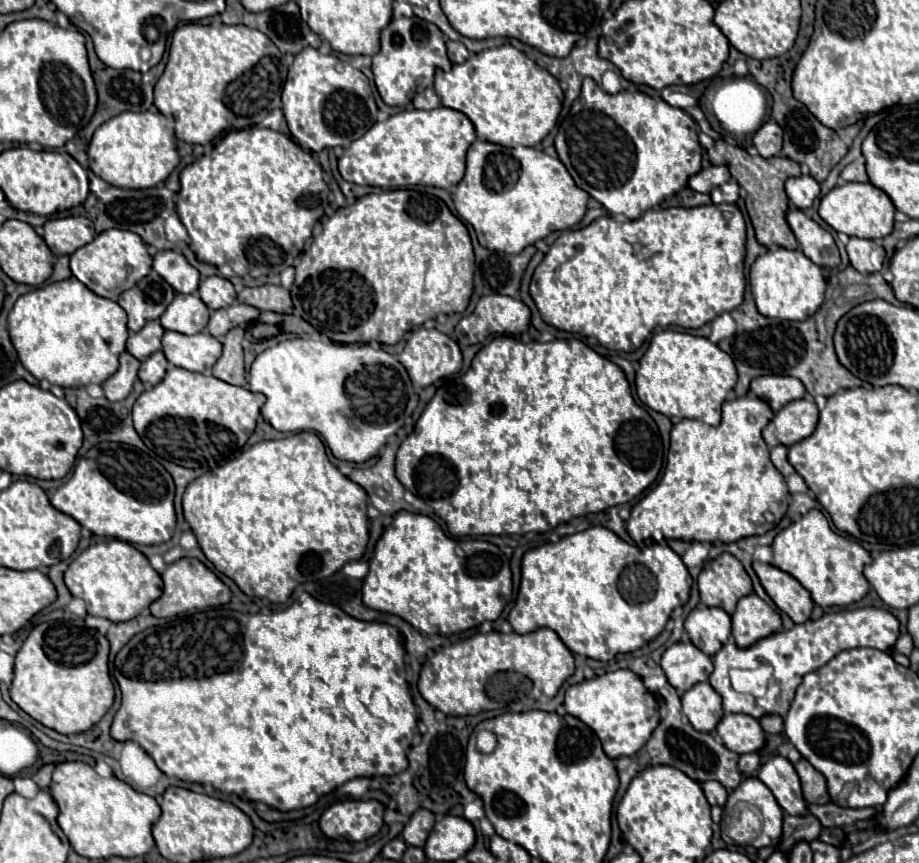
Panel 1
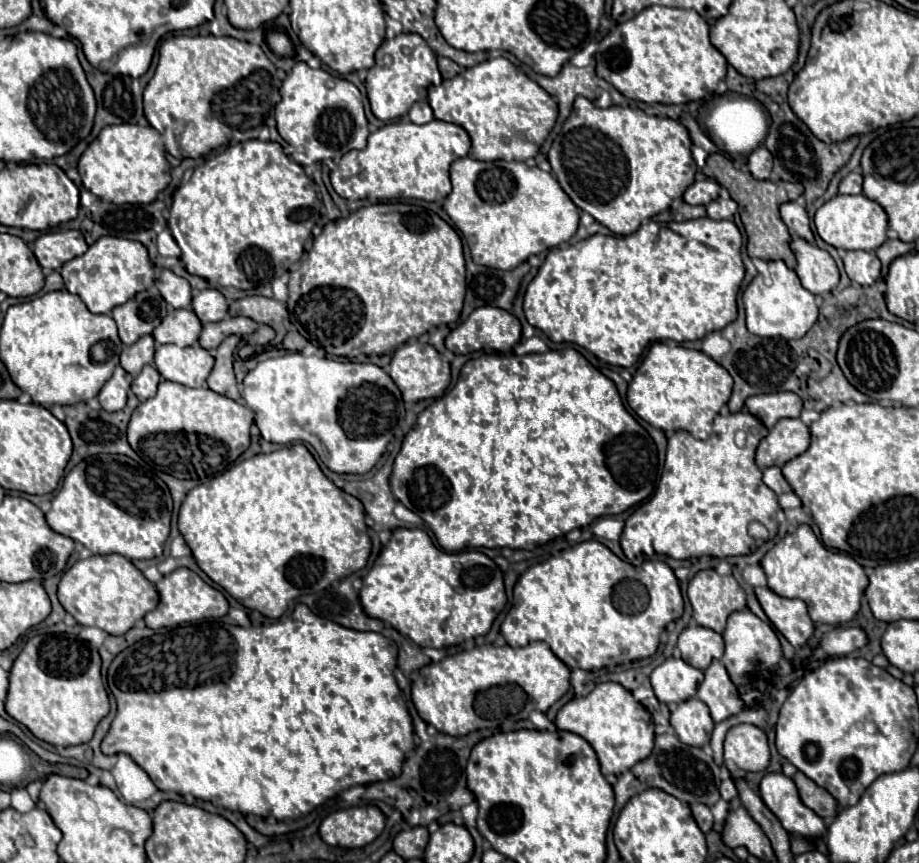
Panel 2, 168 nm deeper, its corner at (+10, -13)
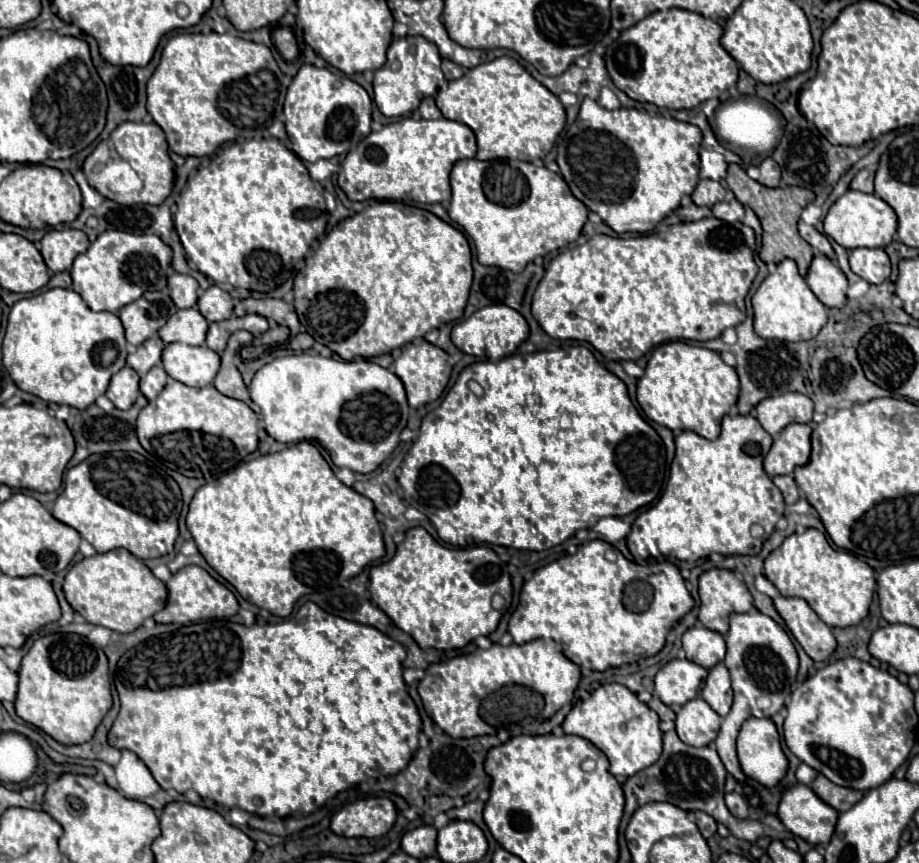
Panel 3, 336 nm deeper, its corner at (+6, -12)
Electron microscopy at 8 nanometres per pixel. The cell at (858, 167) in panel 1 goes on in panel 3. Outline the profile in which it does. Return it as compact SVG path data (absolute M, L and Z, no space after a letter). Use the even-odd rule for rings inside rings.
M863 168L863 170L859 170L859 172L853 176L849 188L851 188L851 190L859 190L859 192L871 194L871 192L873 192L873 176L875 176L873 170Z

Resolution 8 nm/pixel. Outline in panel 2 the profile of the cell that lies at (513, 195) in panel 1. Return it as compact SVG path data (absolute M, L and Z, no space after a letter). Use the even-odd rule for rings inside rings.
M461 157L451 163L451 195L443 209L469 241L471 257L477 265L493 269L513 269L531 255L567 243L579 225L577 205L561 191L551 173L529 167L521 161L475 161Z

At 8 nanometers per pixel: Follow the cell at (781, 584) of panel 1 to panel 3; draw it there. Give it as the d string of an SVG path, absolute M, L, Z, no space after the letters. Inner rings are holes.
M775 596L773 606L785 620L795 640L815 662L825 660L829 654L833 654L837 642L831 634L831 628L819 620L819 616L803 598Z

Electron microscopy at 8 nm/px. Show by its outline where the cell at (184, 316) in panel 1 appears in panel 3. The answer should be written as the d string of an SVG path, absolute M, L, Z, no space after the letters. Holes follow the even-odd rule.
M197 308L177 310L167 324L159 330L163 342L183 342L189 346L203 346L207 334L207 322Z

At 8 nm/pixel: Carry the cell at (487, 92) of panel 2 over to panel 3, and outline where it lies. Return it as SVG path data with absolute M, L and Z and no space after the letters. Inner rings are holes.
M501 56L481 66L467 70L459 80L451 80L445 90L435 98L437 108L449 120L467 124L477 136L477 160L495 160L495 158L515 158L531 162L533 158L543 160L553 148L555 138L565 126L565 108L559 98L549 92L541 82L537 82L525 68L511 56Z

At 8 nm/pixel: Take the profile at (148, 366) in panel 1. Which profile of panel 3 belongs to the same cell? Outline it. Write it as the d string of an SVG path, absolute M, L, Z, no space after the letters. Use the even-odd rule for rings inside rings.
M155 366L141 378L141 394L151 402L165 388L165 382L167 382L167 372L161 366Z

